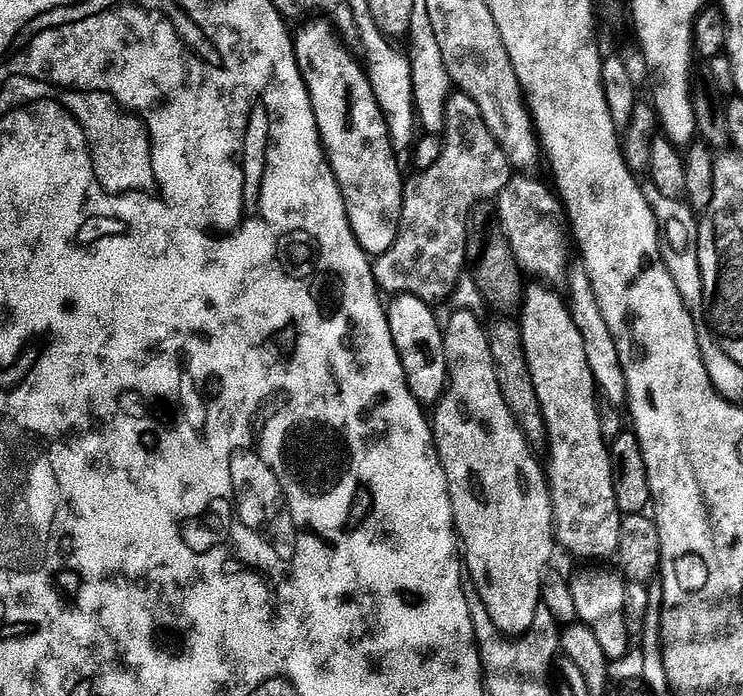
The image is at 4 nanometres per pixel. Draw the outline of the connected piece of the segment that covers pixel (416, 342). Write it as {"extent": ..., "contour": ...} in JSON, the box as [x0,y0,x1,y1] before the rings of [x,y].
{"extent":[386,296,448,406],"contour":[[[398,296],[391,303],[386,308],[388,325],[394,346],[400,355],[410,394],[414,394],[414,398],[422,406],[435,406],[444,397],[448,386],[448,359],[441,321],[440,324],[436,321],[436,316],[432,313],[435,312],[433,305],[413,296]]]}

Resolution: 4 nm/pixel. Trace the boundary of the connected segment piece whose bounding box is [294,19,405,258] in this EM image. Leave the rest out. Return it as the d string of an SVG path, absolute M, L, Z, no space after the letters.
M312 20L297 32L295 29L296 65L308 85L320 143L340 187L350 230L358 246L375 258L390 250L400 228L405 177L400 176L398 153L392 148L386 118L375 100L367 71L360 60L359 64L348 53L347 46L335 32L337 29L324 20Z

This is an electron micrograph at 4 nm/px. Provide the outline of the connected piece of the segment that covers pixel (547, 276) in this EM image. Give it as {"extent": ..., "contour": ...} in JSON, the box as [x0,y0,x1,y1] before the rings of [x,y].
{"extent":[494,175,571,286],"contour":[[[513,175],[512,179],[508,181],[508,185],[496,197],[494,207],[496,207],[497,213],[495,212],[495,215],[499,219],[503,233],[506,234],[507,241],[510,242],[511,249],[514,250],[515,260],[518,262],[523,275],[526,275],[529,279],[552,286],[565,283],[571,267],[570,252],[568,250],[568,244],[570,248],[570,242],[565,227],[563,230],[559,224],[560,220],[562,222],[561,201],[558,199],[557,193],[549,185],[548,189],[546,185],[538,184],[534,180],[526,180],[522,176],[525,175]]]}

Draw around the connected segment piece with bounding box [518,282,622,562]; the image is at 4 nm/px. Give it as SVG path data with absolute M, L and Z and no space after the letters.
M536 282L527 285L524 302L518 313L518 327L530 378L533 379L548 431L546 479L552 493L552 518L556 525L556 539L563 551L565 548L581 556L584 562L600 562L603 556L616 556L622 519L614 498L612 457L606 436L604 440L604 428L600 425L600 408L596 405L598 389L590 370L590 362L586 362L586 346L582 346L582 334L578 334L578 326L574 326L569 305L565 301L563 304L551 291L555 292L551 287Z

